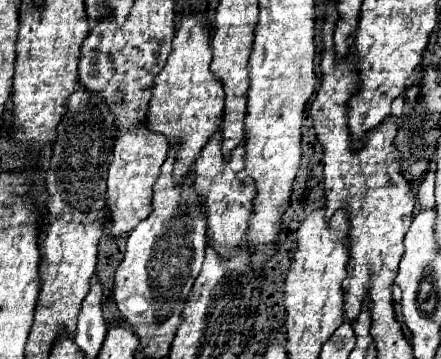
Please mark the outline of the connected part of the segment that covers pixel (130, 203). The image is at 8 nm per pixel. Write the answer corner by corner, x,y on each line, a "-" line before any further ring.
140,124
136,130
124,132
118,136
112,162
108,168
108,192
106,192
106,208
112,220
112,234
124,236
130,234
132,228
148,212
152,212
152,186
160,176
160,166
164,164
168,154
168,140
162,134
150,132
146,124

